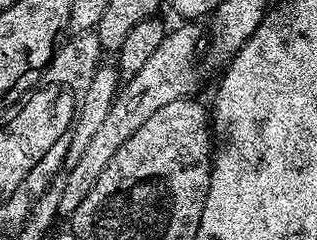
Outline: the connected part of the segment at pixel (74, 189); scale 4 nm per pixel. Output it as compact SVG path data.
M197 25L181 26L185 27L177 27L174 31L172 28L166 34L163 45L155 49L155 54L144 63L143 69L139 69L139 73L135 73L135 77L128 79L118 90L103 125L97 130L95 137L91 138L78 163L68 170L70 173L65 183L60 184L58 216L73 216L75 209L79 209L79 201L83 201L83 197L87 197L87 193L91 193L91 189L99 181L99 173L107 169L111 157L115 157L115 153L119 153L119 148L123 146L123 141L127 141L127 137L131 137L131 133L135 133L135 129L139 129L139 125L143 125L147 117L159 113L159 109L163 109L163 105L171 105L171 101L198 94L196 91L205 79L204 73L197 68L196 51L201 31Z

